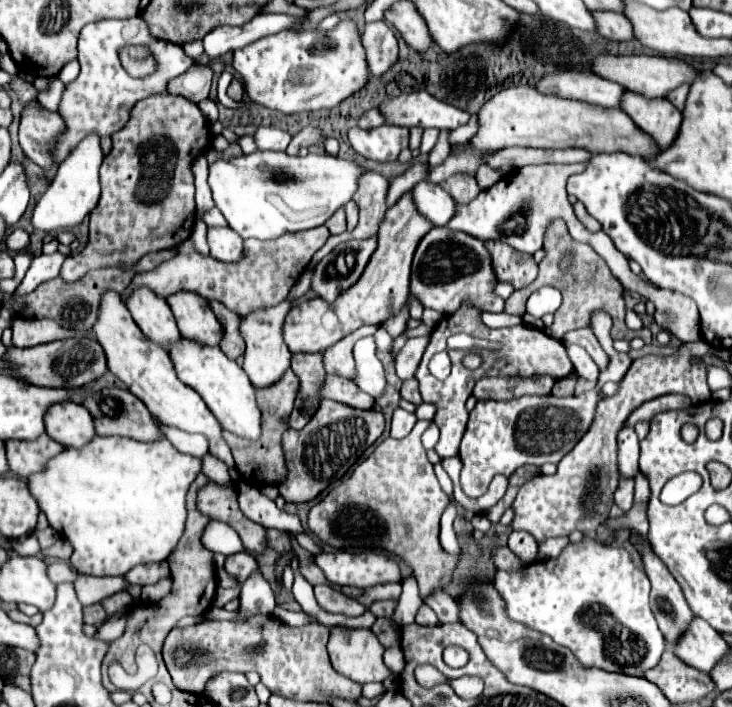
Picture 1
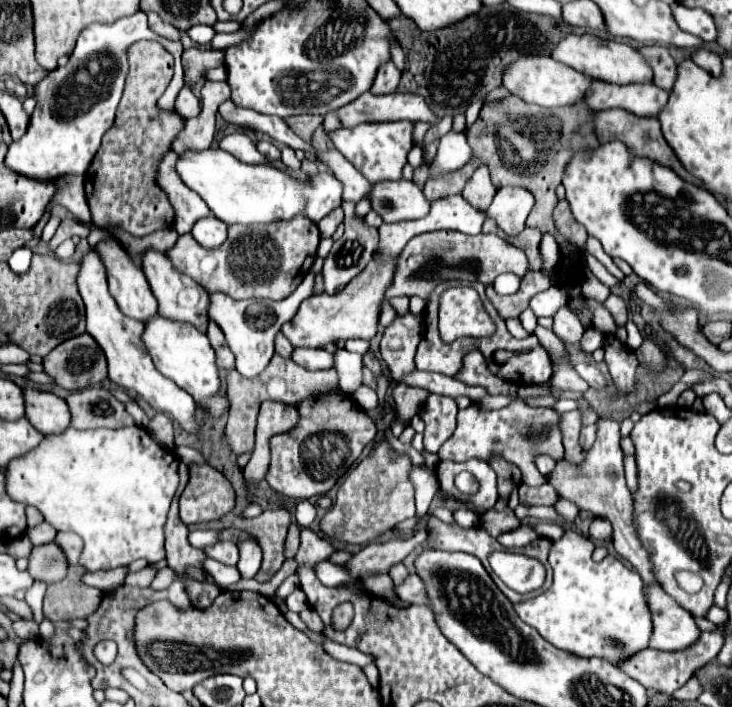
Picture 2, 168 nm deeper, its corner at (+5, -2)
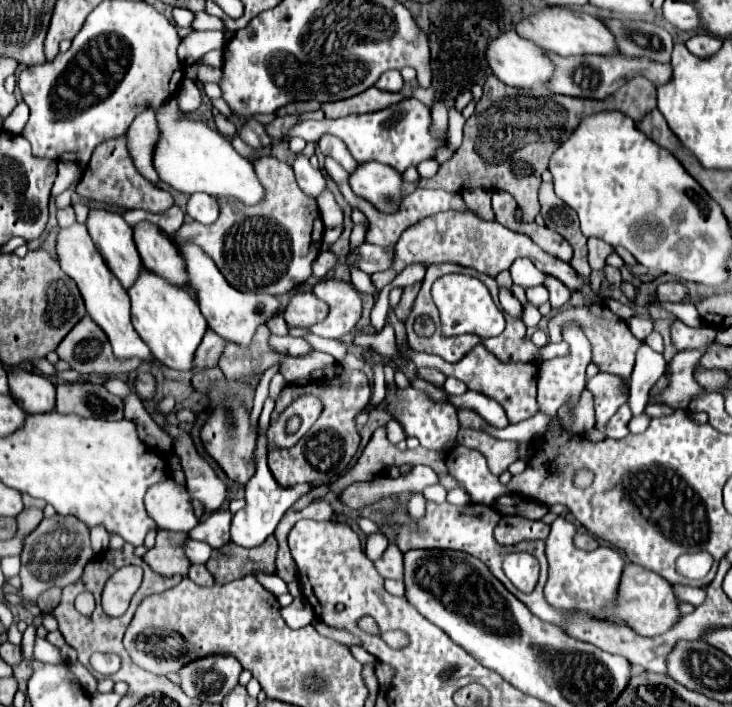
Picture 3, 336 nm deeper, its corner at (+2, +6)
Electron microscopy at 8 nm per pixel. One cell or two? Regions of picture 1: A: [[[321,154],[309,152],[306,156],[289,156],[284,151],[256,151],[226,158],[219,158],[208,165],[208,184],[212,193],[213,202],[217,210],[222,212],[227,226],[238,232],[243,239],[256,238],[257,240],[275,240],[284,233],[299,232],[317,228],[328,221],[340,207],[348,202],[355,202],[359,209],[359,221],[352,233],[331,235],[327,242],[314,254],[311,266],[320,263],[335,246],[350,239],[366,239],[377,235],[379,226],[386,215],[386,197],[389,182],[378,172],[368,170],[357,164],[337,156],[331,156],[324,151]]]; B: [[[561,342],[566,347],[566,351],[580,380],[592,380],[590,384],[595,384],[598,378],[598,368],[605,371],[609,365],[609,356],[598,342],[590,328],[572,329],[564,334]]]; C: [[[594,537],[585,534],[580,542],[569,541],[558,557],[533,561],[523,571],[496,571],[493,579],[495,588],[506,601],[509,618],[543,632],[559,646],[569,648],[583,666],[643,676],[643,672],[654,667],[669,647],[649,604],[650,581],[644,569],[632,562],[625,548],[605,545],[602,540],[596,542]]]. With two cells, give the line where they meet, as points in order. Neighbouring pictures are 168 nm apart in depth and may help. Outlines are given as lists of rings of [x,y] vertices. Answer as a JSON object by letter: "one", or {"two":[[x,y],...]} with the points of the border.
{"A":{"two":[[365,171],[357,178],[356,189],[351,196],[352,200]]},"B":{"two":[[565,346],[569,344],[579,345],[598,367]]},"C":"one"}

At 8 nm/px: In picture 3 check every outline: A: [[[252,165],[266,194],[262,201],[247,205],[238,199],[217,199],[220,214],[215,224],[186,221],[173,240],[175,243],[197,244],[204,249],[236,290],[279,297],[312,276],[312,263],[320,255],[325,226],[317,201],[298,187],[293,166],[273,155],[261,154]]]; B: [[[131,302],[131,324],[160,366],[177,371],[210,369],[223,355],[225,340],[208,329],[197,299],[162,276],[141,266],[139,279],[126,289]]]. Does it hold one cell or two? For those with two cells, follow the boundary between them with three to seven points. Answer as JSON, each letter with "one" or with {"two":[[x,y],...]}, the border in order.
{"A":"one","B":{"two":[[208,329],[203,334],[194,352],[194,369]]}}

